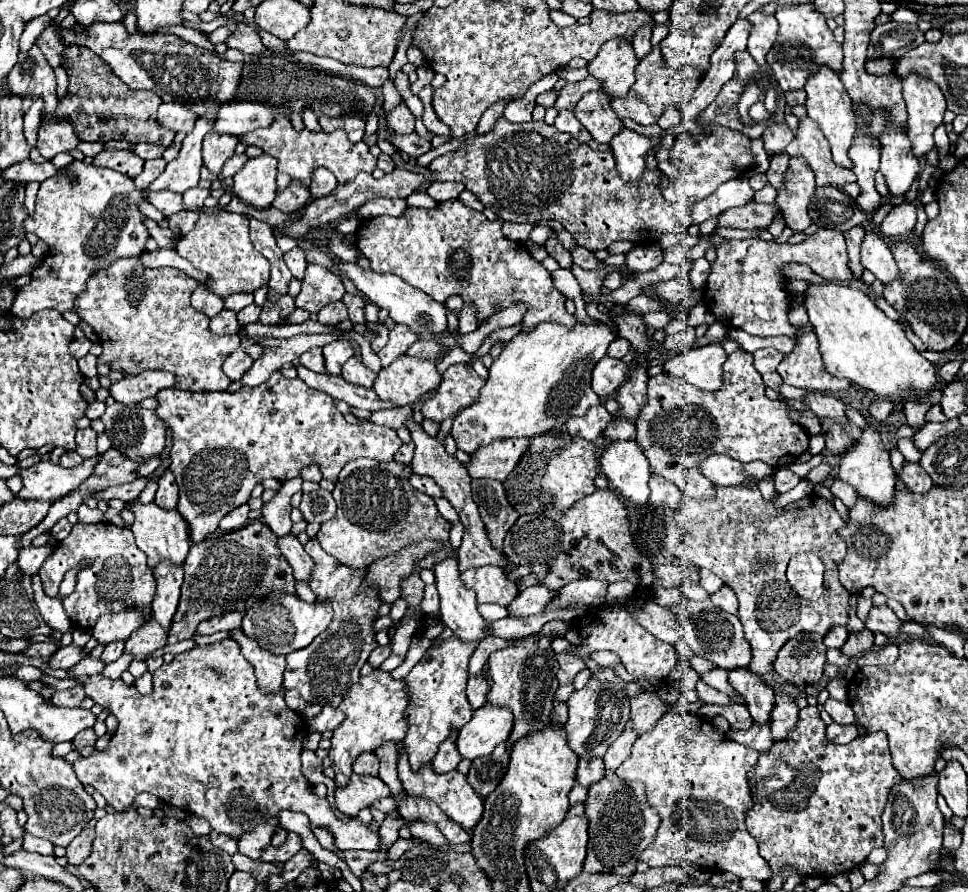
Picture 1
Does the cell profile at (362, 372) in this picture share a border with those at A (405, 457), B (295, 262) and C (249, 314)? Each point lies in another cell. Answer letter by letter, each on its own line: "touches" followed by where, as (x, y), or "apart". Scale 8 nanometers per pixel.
A: apart
B: apart
C: apart

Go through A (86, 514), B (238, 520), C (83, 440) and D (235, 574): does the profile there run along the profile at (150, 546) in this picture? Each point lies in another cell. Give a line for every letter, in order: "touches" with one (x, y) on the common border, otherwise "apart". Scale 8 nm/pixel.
A: apart
B: apart
C: apart
D: touches (187, 555)

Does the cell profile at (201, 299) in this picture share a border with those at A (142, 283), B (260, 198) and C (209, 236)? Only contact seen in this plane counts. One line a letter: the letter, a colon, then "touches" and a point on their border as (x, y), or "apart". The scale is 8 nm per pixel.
A: touches (194, 307)
B: apart
C: touches (213, 291)

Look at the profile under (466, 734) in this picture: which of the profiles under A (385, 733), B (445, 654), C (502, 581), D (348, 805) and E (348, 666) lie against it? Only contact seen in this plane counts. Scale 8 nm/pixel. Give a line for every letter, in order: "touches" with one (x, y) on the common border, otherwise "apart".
A: apart
B: touches (467, 721)
C: apart
D: apart
E: apart

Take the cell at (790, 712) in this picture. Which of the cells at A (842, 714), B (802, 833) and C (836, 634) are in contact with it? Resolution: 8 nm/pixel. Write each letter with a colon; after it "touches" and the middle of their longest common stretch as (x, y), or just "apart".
A: apart
B: touches (791, 729)
C: apart

